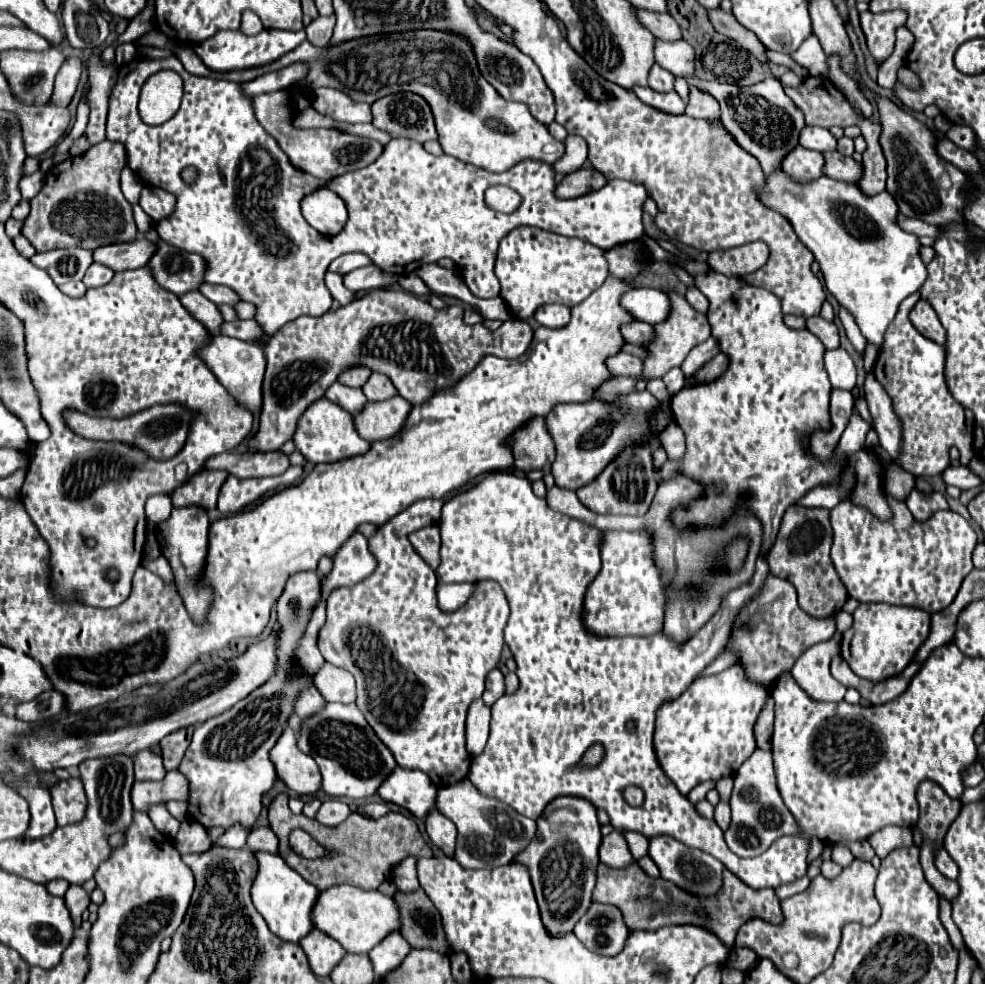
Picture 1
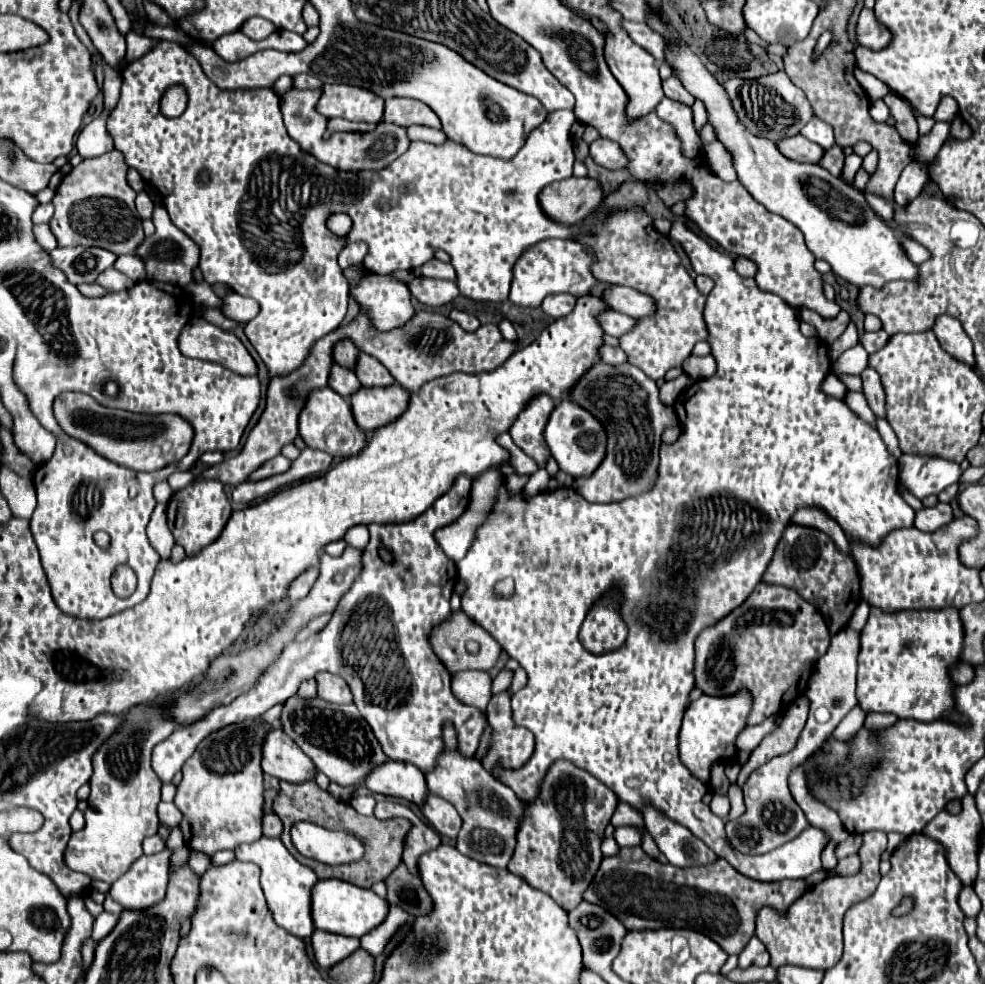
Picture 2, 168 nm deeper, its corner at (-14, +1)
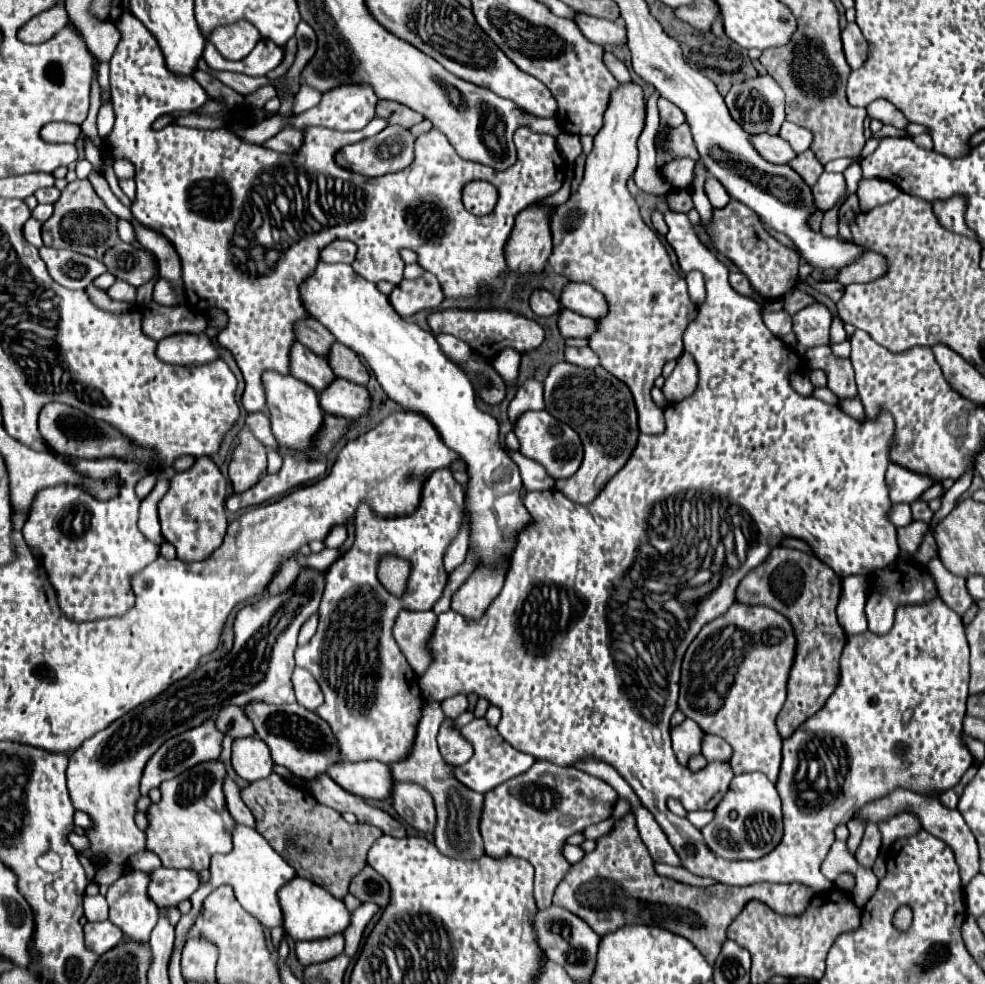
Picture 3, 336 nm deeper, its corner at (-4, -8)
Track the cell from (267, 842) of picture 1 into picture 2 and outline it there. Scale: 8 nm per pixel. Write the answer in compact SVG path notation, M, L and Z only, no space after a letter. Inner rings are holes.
M265 811L265 813L263 813L263 833L265 833L267 837L279 837L281 831L283 831L283 825L281 825L281 821L277 819L277 815Z

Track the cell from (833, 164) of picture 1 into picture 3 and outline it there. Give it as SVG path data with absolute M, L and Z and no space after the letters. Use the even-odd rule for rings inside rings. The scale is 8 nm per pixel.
M811 150L799 154L797 160L793 160L791 168L793 168L797 174L801 174L801 178L803 178L809 186L815 186L817 180L819 180L819 176L821 176L823 170L825 170L823 164L817 160L817 156L815 156Z

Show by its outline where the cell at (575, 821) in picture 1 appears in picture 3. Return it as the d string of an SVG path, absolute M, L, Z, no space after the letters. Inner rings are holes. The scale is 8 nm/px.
M537 760L525 776L517 776L501 784L501 788L485 794L485 814L481 816L481 834L485 852L491 858L507 854L525 858L535 868L535 902L539 910L551 906L555 888L565 878L571 864L563 856L565 840L583 832L587 826L607 820L617 802L617 792L599 778L577 768L561 768Z

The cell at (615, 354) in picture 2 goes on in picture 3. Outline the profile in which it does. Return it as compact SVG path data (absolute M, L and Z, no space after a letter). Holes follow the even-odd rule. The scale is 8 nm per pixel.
M565 348L565 360L581 368L599 366L599 356L591 348Z

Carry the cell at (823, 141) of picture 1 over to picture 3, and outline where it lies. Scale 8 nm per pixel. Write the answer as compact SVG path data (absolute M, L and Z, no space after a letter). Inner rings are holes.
M785 122L785 124L781 126L779 136L785 138L797 154L809 150L811 144L813 144L813 134L811 134L807 128L801 128L801 126L793 124L793 122Z

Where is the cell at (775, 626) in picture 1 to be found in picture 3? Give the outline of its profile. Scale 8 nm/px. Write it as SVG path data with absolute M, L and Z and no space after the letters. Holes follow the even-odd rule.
M735 602L723 616L705 624L685 652L681 668L679 710L687 718L701 724L705 732L717 734L731 744L731 768L735 774L759 770L773 784L777 784L777 776L781 770L783 740L775 728L775 716L779 714L787 698L787 680L795 660L795 650L797 636L793 624L783 614L769 606L749 606L743 602Z

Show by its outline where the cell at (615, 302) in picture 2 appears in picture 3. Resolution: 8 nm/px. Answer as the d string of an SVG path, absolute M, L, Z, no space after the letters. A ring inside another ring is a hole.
M569 282L563 288L561 304L577 314L583 314L583 316L589 316L595 320L605 318L609 312L609 304L607 304L605 296L583 282Z

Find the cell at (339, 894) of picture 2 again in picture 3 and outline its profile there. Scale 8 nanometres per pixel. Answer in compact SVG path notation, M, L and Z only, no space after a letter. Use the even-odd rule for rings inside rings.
M299 876L297 880L293 880L293 884L287 884L287 888L281 888L281 908L285 912L285 932L293 940L329 938L335 934L343 934L351 924L351 912L347 910L343 900L329 896L325 888Z

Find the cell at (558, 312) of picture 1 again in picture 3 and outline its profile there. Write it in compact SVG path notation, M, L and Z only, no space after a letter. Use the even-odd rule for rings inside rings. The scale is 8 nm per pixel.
M535 290L533 296L531 296L531 310L537 314L537 316L553 316L559 312L559 302L545 290Z

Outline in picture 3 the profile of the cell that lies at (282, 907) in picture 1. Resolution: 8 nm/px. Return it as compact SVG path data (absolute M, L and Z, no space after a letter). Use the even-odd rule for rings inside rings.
M237 824L237 832L233 834L233 850L229 854L217 854L213 856L211 860L211 878L199 886L199 890L191 896L191 902L193 902L193 908L189 914L185 914L177 928L175 928L175 940L183 940L183 932L189 930L189 924L193 922L193 916L199 912L201 908L201 900L213 892L217 886L221 884L229 884L233 886L235 890L235 896L239 900L239 904L251 914L255 916L267 930L273 930L273 928L283 928L283 912L281 912L281 906L279 906L279 896L277 892L289 884L297 874L295 870L269 846L269 842L253 828L245 828L241 824Z

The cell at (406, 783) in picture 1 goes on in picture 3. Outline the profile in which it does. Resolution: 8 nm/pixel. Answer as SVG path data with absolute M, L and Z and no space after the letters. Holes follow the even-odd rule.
M367 760L361 764L335 764L327 774L341 788L363 800L389 800L395 782L389 766L375 760Z

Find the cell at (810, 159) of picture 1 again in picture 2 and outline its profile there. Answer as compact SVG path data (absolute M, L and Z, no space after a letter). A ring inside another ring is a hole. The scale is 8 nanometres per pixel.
M803 135L779 139L779 143L775 145L787 159L795 159L799 163L819 163L819 159L823 157L823 149L817 143L805 139Z

